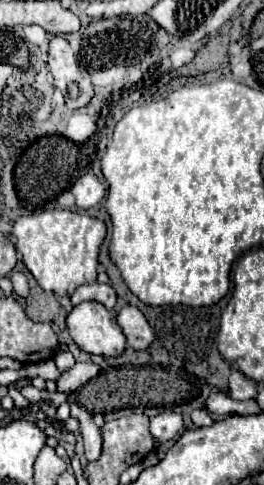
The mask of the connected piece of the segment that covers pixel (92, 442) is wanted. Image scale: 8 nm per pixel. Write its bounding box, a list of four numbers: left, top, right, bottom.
[71,404,101,460]

